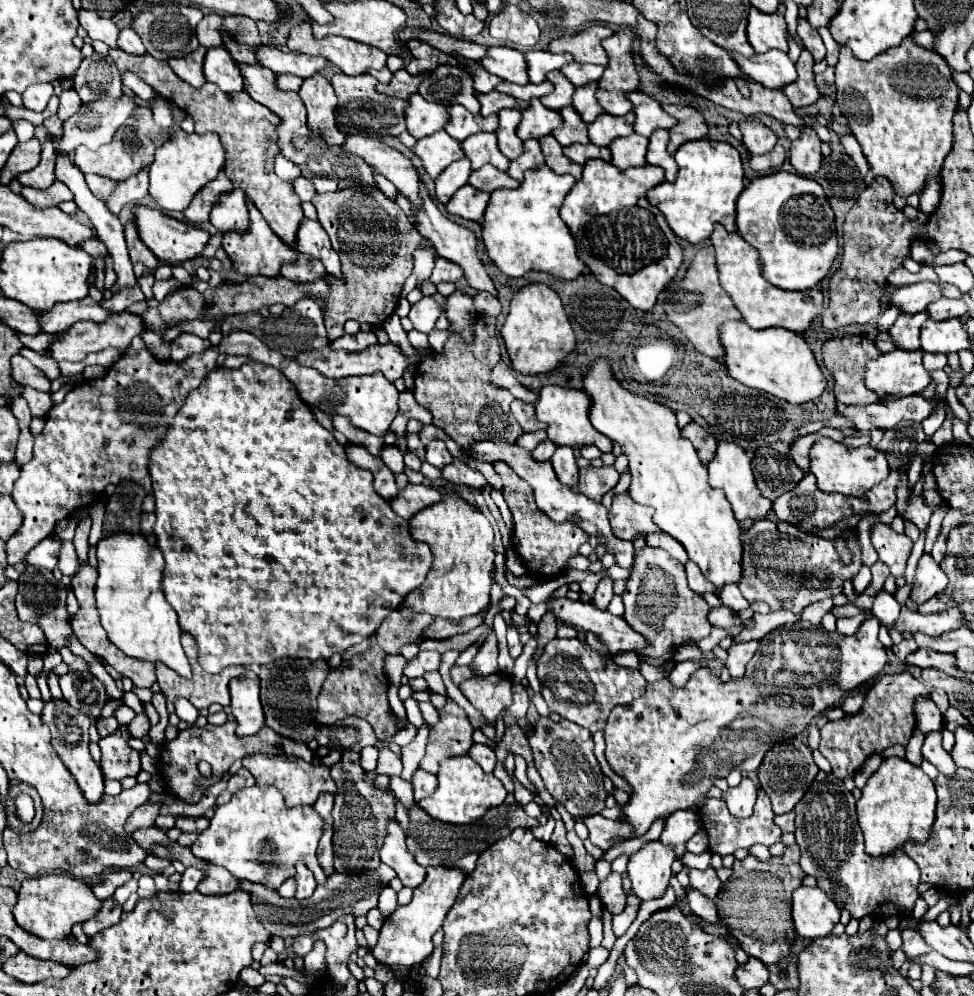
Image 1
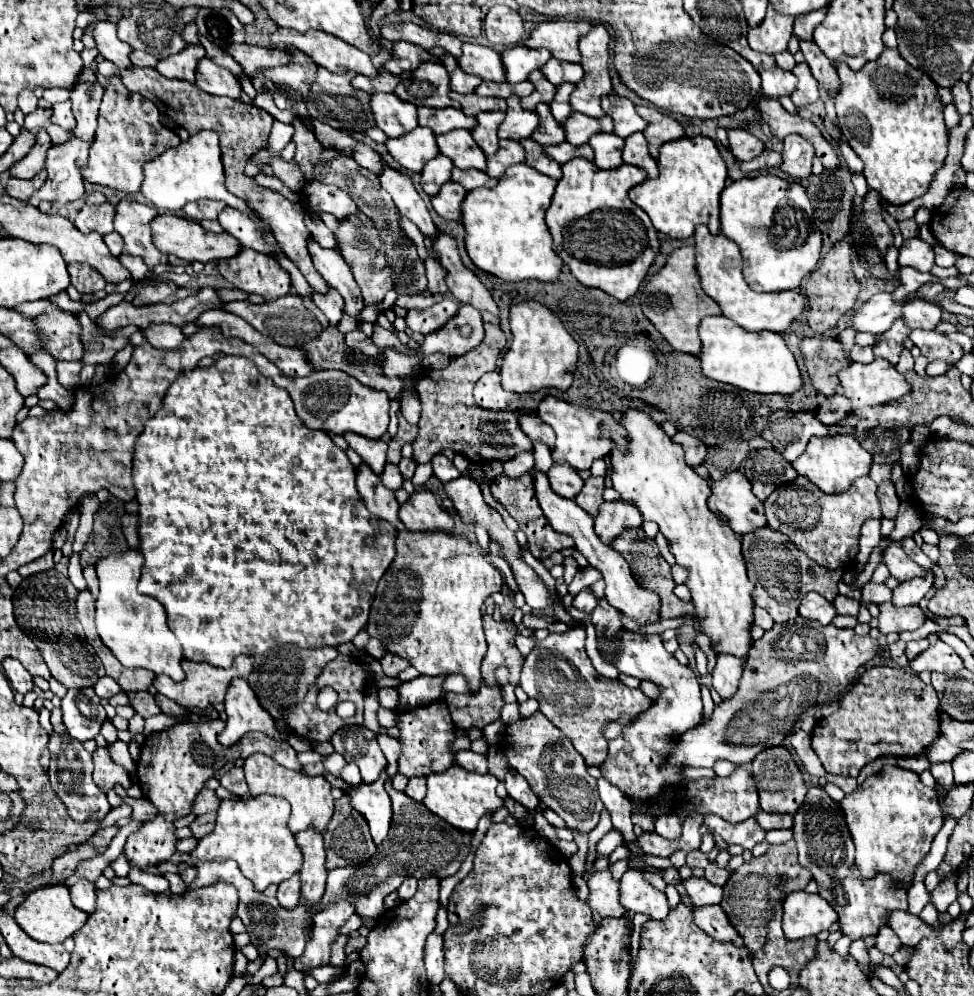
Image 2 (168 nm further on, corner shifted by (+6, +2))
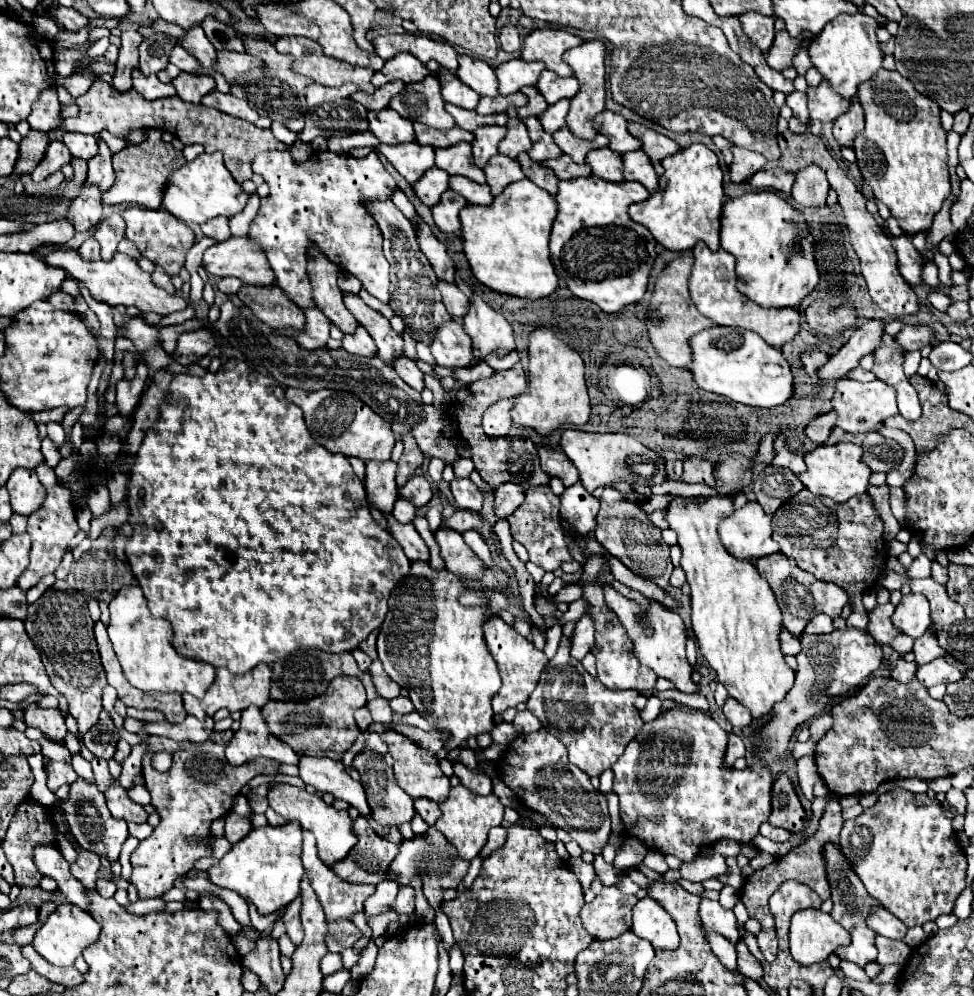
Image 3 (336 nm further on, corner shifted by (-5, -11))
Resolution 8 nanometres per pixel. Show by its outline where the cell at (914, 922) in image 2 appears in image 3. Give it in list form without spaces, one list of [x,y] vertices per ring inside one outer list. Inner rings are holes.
[[[875,906],[871,908],[871,916],[867,918],[867,926],[871,930],[875,930],[877,934],[885,936],[885,938],[895,938],[895,940],[903,940],[907,928],[905,924],[893,916],[891,912],[887,912],[883,906]]]

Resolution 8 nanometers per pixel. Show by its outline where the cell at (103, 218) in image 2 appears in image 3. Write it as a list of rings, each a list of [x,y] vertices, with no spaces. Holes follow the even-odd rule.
[[[87,238],[77,252],[83,256],[83,260],[99,260],[99,244],[95,238]]]

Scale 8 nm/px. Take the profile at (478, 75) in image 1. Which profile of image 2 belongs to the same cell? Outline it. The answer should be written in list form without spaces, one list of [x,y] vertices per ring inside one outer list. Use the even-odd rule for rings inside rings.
[[[446,53],[442,57],[442,63],[450,73],[452,91],[456,91],[456,93],[474,93],[474,89],[482,83],[482,79],[478,75],[468,75],[466,71],[460,71],[460,65],[456,63],[456,59],[452,59],[452,55]]]

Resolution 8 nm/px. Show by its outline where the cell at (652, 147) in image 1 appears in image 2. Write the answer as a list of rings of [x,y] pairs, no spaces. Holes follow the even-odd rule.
[[[636,133],[636,135],[630,135],[626,139],[626,145],[624,145],[624,163],[628,165],[636,165],[636,167],[642,167],[650,179],[656,179],[658,175],[658,163],[652,159],[652,155],[648,153],[648,143],[644,139],[642,133]]]

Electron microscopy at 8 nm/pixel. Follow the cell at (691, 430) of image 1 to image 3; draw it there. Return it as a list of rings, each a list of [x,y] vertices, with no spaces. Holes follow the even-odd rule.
[[[687,458],[683,464],[683,482],[687,484],[705,484],[705,486],[715,486],[715,476],[713,476],[713,466],[707,460],[701,458]]]

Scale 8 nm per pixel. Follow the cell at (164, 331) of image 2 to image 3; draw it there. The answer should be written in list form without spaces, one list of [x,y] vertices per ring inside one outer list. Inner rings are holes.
[[[139,316],[131,318],[125,326],[121,326],[119,334],[123,338],[129,338],[135,344],[135,348],[139,350],[139,354],[143,354],[151,346],[159,346],[159,340],[157,340],[159,330],[155,326],[145,324],[143,318],[139,318]]]

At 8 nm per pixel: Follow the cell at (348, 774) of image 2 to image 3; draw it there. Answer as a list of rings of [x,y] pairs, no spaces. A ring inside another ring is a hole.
[[[249,706],[241,712],[241,726],[227,744],[225,757],[231,766],[241,766],[253,758],[269,758],[279,764],[299,762],[299,756],[287,744],[269,734],[257,706]]]

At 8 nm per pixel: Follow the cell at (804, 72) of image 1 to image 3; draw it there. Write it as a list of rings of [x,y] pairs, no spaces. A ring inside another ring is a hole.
[[[821,82],[817,88],[809,88],[809,112],[813,120],[819,122],[835,122],[839,114],[847,112],[851,108],[851,100],[839,98],[831,86]]]

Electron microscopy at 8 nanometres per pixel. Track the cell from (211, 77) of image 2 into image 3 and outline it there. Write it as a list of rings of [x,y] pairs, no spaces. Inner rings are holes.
[[[219,90],[207,94],[203,100],[201,100],[203,106],[209,106],[209,108],[215,108],[215,110],[221,110],[229,116],[235,116],[235,118],[241,118],[241,120],[247,120],[251,124],[255,124],[259,120],[259,114],[249,108],[249,104],[241,98],[235,98],[231,94],[221,94]]]

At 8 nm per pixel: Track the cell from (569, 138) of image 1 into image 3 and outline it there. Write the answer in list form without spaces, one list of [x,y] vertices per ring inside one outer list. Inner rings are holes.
[[[535,116],[527,118],[523,124],[527,126],[529,136],[531,136],[531,142],[533,142],[533,148],[527,152],[531,160],[543,162],[543,160],[547,160],[547,158],[557,158],[557,156],[563,154],[563,152],[557,148],[557,144],[553,142],[551,134],[547,134],[547,132],[541,128],[541,124],[539,124],[539,120],[537,120]]]

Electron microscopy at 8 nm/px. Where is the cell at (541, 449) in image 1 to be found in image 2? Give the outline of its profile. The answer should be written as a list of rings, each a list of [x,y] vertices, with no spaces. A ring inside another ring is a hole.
[[[532,451],[520,453],[520,455],[516,455],[516,459],[508,459],[504,463],[504,473],[508,477],[520,477],[532,469],[534,469],[534,453]]]

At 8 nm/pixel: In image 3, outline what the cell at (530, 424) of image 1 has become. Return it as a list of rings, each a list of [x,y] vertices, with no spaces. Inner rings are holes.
[[[539,448],[539,458],[541,458],[541,468],[545,474],[559,478],[563,486],[571,486],[579,482],[577,470],[571,466],[567,456],[561,450],[551,450],[551,448]]]

